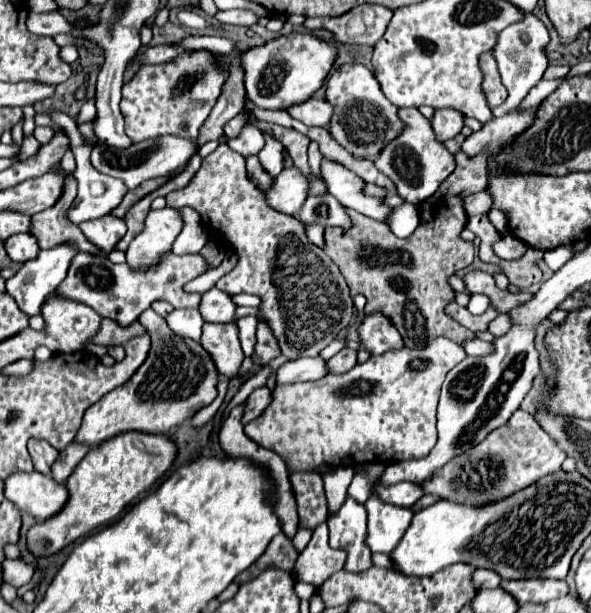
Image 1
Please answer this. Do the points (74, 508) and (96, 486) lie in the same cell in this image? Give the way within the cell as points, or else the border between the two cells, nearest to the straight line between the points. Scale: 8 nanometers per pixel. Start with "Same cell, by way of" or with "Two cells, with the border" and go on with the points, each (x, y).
Same cell, by way of (84, 498)

